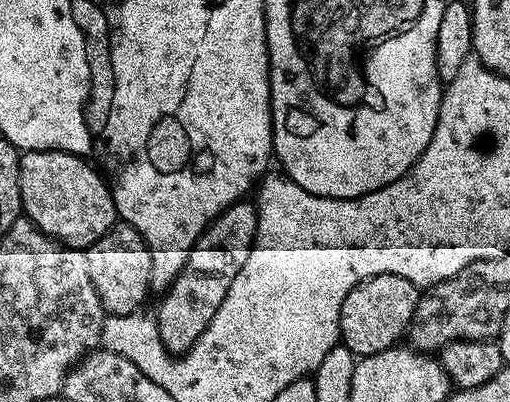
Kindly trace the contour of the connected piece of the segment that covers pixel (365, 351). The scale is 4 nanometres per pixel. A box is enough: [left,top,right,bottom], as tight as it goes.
[339,273,420,359]

